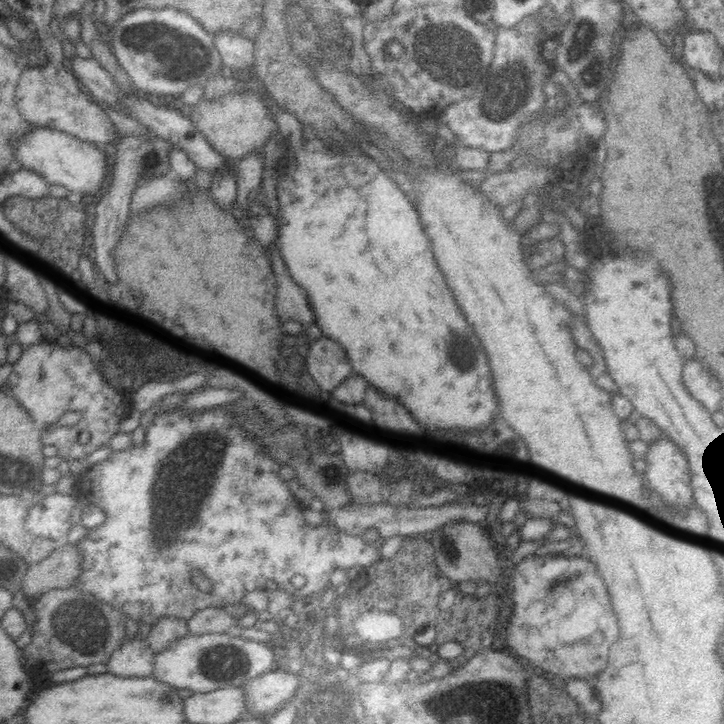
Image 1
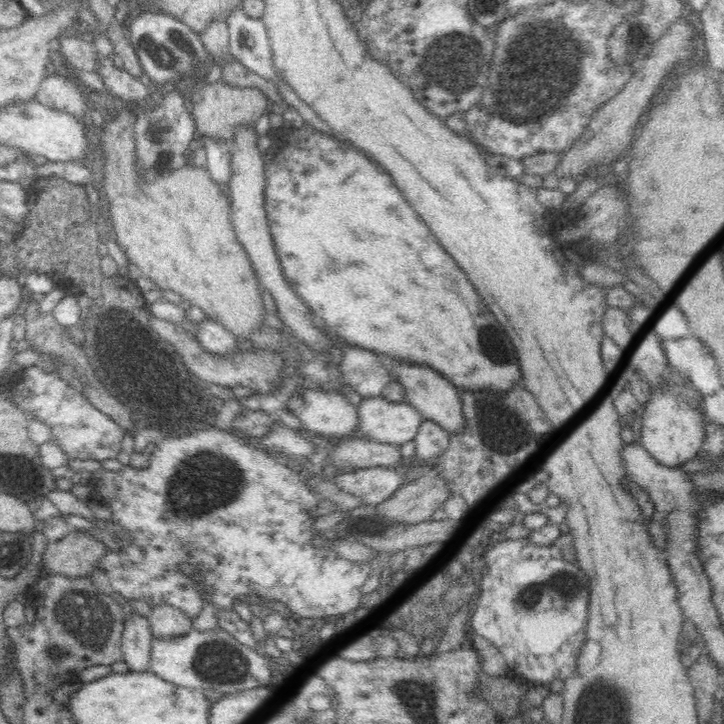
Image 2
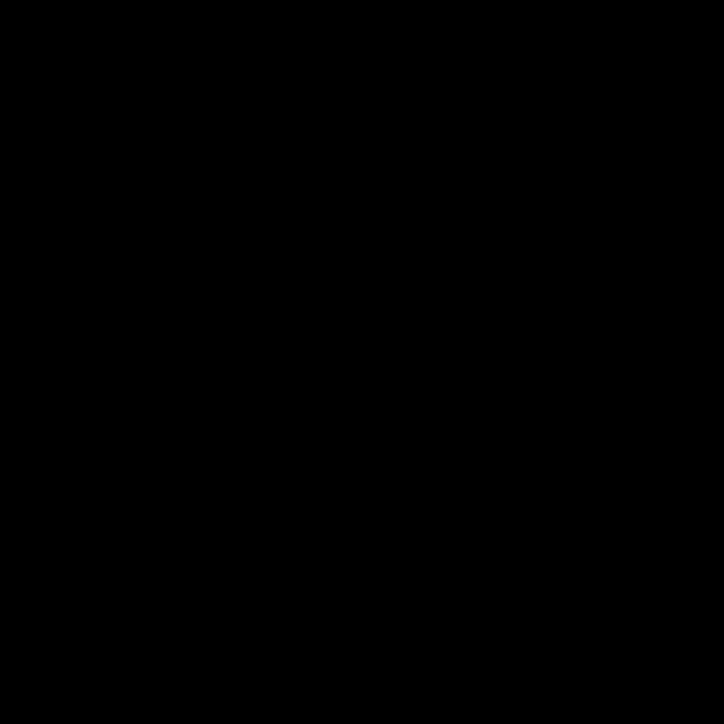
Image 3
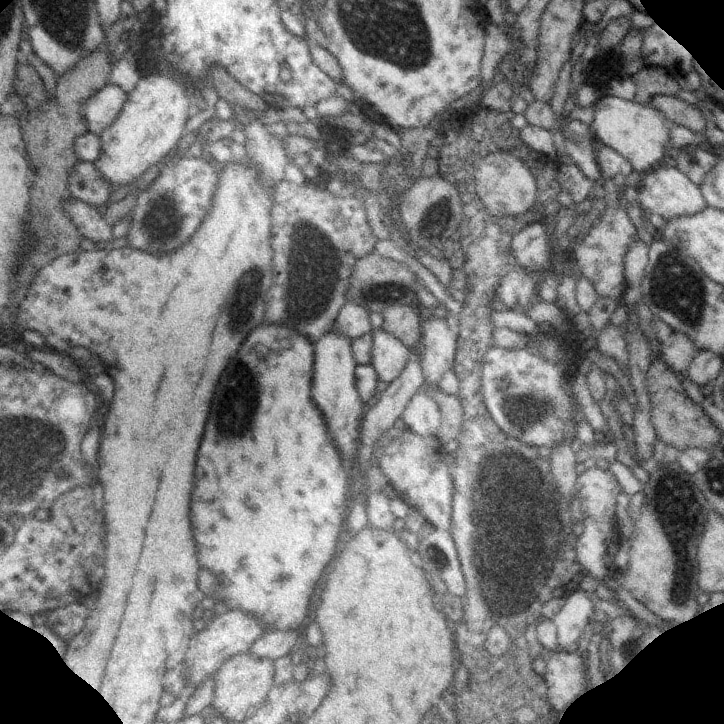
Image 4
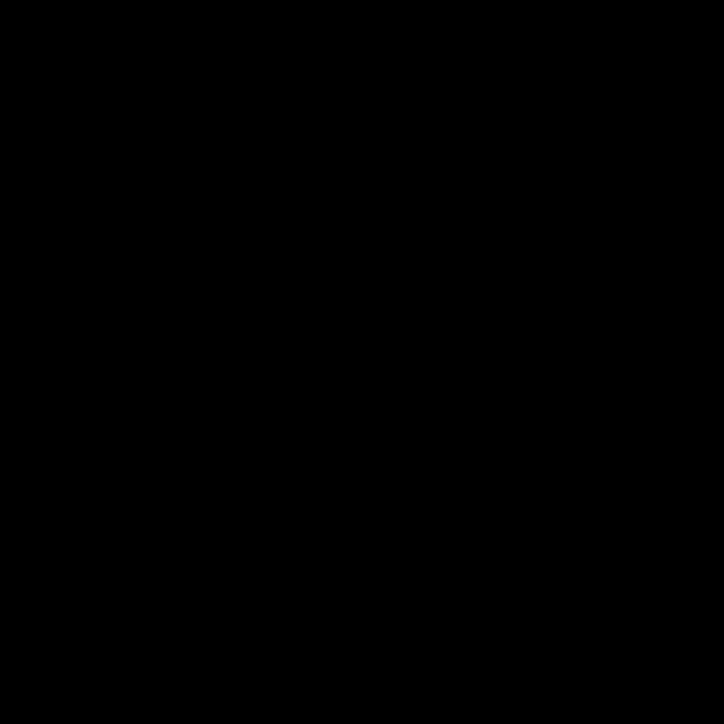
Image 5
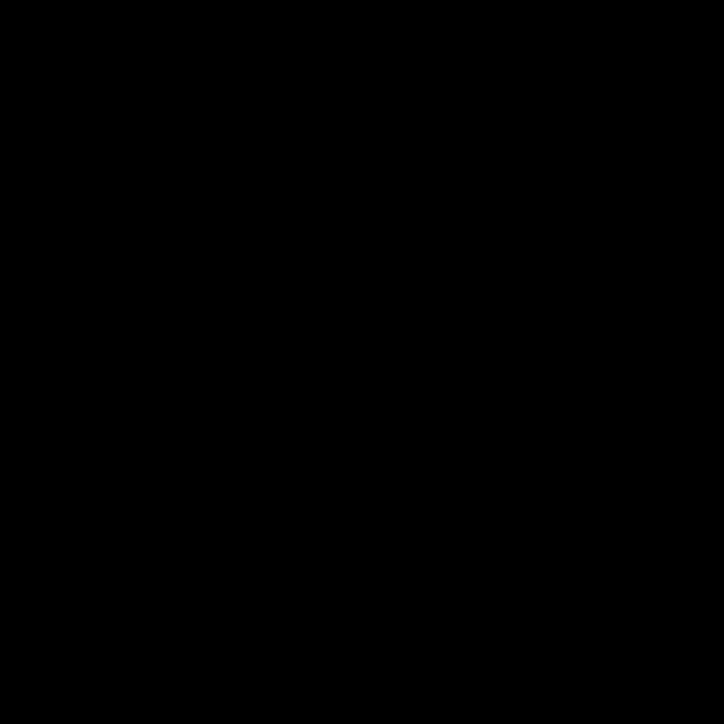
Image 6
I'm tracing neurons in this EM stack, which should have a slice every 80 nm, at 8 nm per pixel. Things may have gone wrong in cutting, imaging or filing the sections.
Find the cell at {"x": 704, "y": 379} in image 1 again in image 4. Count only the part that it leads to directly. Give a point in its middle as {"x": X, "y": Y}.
{"x": 100, "y": 110}

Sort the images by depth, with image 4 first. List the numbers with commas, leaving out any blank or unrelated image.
4, 2, 1

